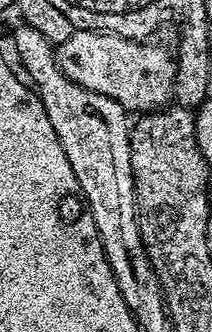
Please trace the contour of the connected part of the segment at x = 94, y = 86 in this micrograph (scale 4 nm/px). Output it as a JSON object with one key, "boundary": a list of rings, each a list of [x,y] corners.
{"boundary":[[[74,29],[67,40],[56,43],[55,49],[57,63],[67,80],[91,92],[111,96],[111,100],[123,104],[126,112],[153,112],[174,97],[177,80],[174,55],[153,44],[149,40],[124,38],[100,30]]]}

